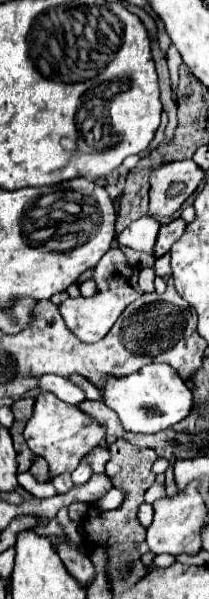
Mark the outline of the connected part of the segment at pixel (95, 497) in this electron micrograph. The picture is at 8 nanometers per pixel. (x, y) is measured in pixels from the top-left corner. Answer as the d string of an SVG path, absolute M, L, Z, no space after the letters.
M91 475L91 479L79 487L75 487L73 495L65 495L61 497L63 503L61 505L71 505L71 503L95 503L99 501L105 493L109 493L113 489L111 479L107 479L105 475Z

